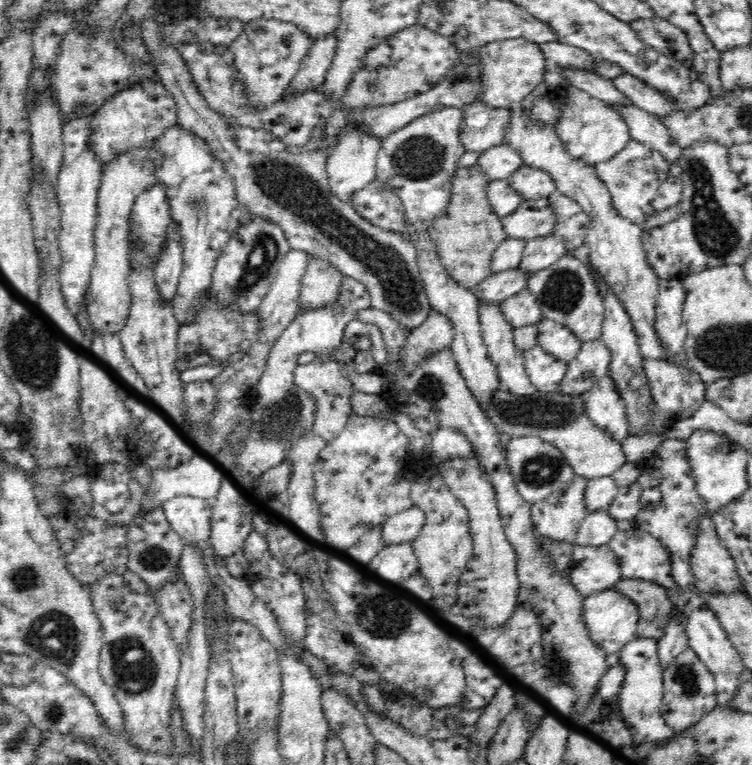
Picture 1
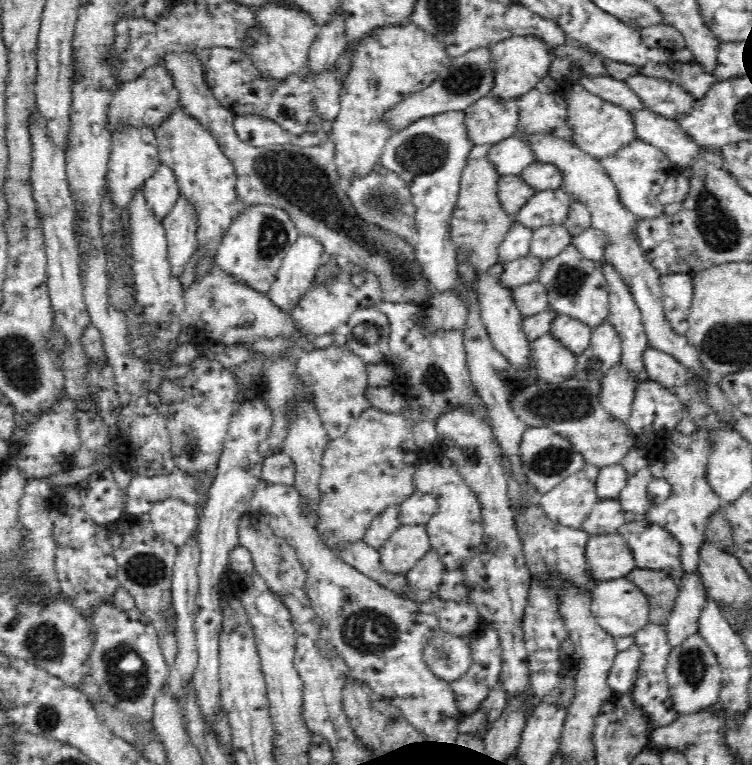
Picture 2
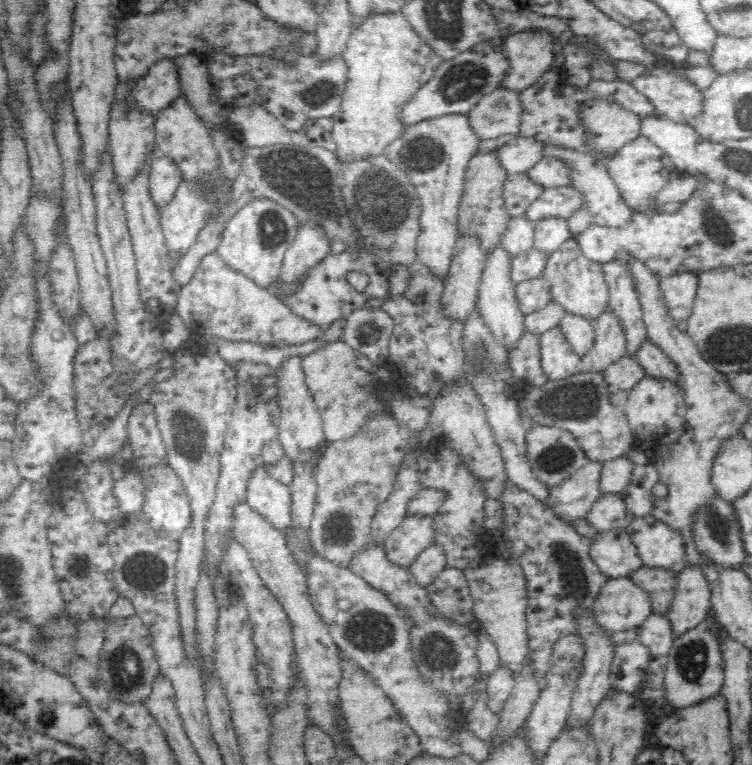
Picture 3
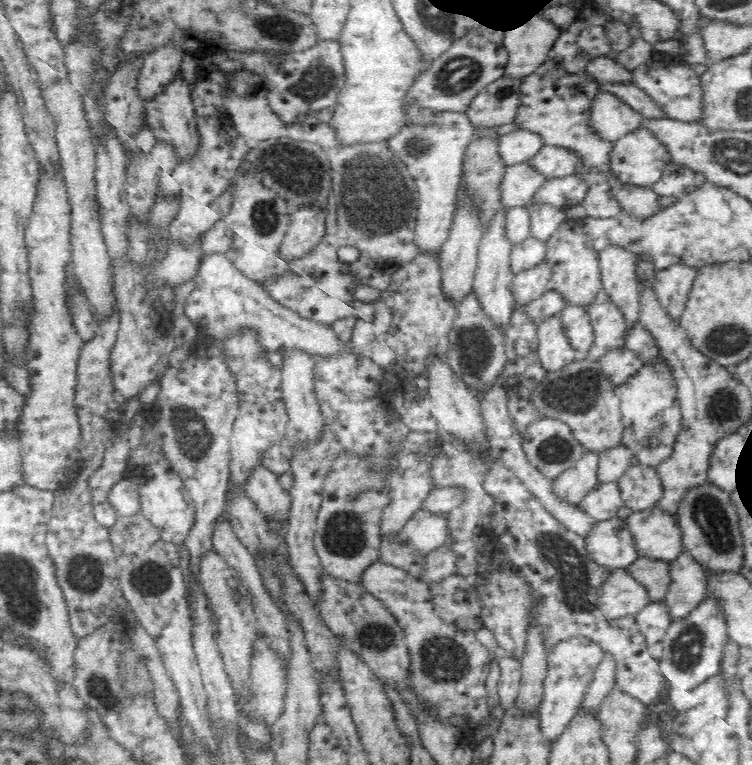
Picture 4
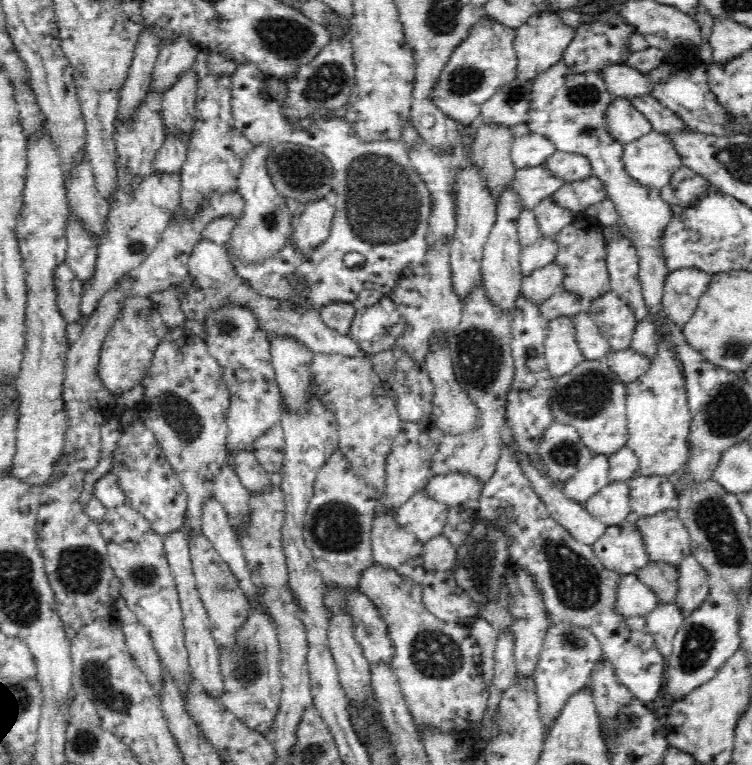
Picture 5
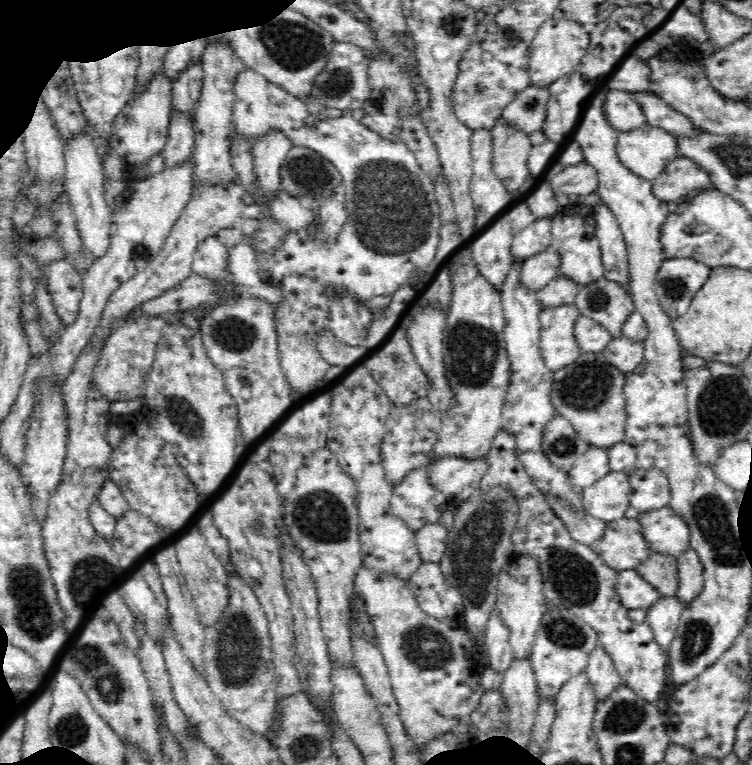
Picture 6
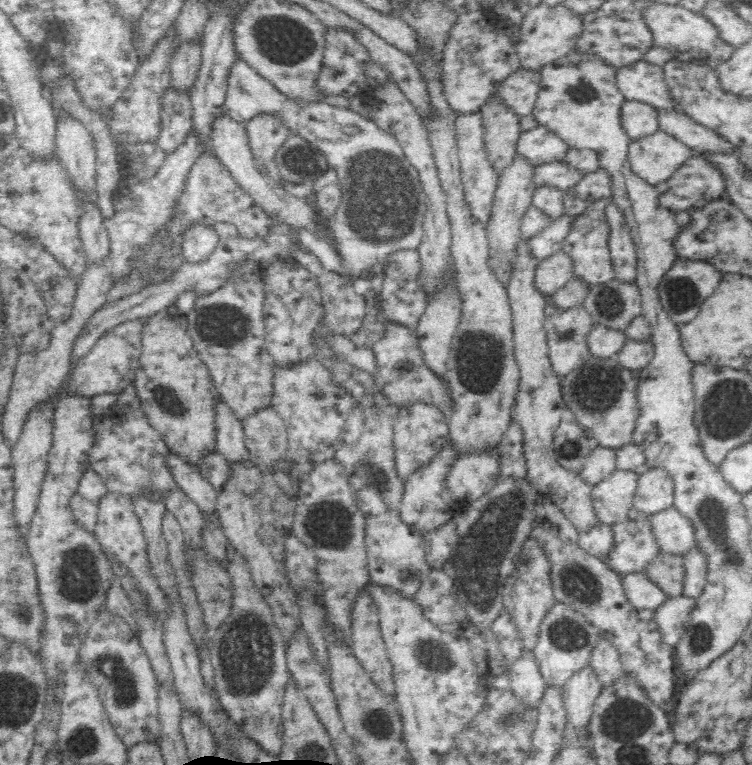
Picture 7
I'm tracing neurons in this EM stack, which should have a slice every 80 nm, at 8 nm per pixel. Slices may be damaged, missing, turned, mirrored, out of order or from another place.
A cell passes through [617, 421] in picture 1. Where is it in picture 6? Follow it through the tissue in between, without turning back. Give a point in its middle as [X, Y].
[624, 353]

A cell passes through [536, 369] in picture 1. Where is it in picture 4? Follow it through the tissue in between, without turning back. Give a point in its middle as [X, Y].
[556, 353]

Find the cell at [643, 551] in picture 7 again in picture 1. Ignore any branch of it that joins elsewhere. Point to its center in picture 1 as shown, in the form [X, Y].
[596, 568]

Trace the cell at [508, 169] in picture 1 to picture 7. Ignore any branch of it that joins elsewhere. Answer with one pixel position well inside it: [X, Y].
[541, 146]

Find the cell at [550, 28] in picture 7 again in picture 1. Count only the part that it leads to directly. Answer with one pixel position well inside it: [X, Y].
[512, 68]

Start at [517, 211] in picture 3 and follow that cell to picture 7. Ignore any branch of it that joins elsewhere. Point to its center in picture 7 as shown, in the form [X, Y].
[557, 173]

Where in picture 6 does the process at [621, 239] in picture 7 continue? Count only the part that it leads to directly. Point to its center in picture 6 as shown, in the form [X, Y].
[614, 249]

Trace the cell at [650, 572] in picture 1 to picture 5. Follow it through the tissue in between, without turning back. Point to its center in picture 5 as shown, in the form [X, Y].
[666, 536]

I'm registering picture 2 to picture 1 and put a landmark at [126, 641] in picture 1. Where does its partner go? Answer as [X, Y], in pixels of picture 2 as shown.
[118, 650]

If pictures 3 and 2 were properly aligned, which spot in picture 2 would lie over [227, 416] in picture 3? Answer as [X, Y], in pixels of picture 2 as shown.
[227, 416]

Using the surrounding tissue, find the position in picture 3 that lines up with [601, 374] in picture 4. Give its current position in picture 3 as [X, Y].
[607, 380]

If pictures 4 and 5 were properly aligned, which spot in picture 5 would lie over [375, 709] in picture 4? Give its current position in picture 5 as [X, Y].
[369, 703]

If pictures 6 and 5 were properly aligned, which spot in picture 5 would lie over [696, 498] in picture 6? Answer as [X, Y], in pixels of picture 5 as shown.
[699, 501]

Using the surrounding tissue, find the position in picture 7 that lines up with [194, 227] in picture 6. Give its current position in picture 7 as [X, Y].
[188, 222]

